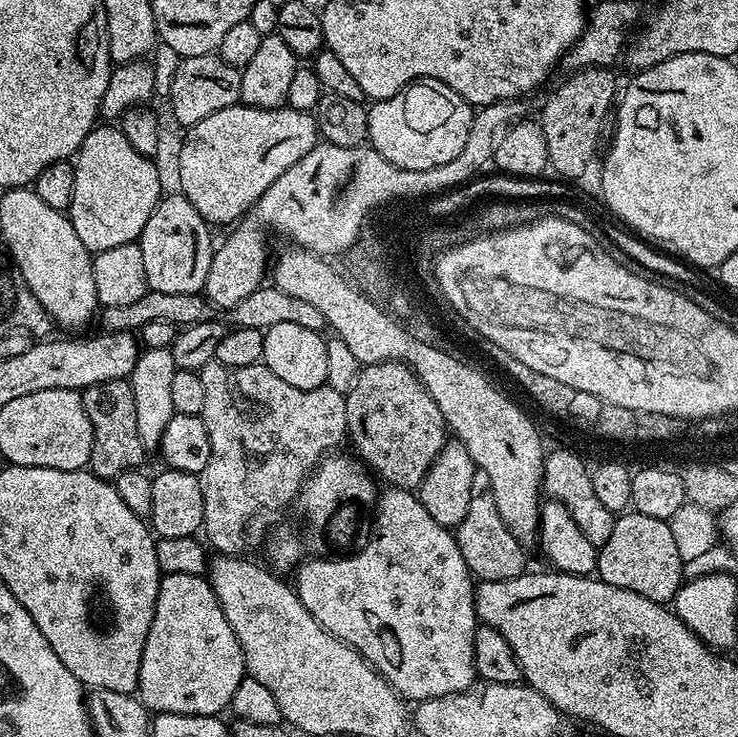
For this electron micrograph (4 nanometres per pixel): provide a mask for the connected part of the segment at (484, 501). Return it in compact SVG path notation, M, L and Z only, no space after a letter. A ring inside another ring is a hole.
M478 470L474 474L470 490L470 510L466 510L466 518L462 518L462 522L456 525L454 535L458 542L458 550L462 550L462 558L466 558L466 566L477 581L502 582L524 575L525 545L516 540L506 522L502 522L502 514L498 514L498 506L494 506L490 478L485 472Z

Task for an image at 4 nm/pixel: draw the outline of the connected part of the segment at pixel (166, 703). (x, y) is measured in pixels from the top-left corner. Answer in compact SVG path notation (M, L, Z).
M163 573L158 586L158 602L154 606L154 622L150 624L150 634L146 636L146 646L142 652L138 695L144 701L144 705L156 714L169 712L170 714L182 714L183 716L216 716L220 714L223 708L225 711L231 705L234 698L234 690L238 690L238 682L242 682L245 675L244 651L234 634L234 630L230 630L230 622L226 622L226 614L222 614L222 606L214 594L212 585L208 583L204 576Z

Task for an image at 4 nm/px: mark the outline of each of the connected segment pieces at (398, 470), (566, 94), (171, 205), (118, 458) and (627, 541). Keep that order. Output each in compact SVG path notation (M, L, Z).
M387 360L366 364L356 376L356 383L344 397L346 402L347 439L352 440L355 455L385 485L394 488L419 489L434 458L446 443L446 425L442 410L434 406L434 398L426 394L406 364Z
M581 68L569 76L572 77L565 84L558 85L549 94L538 115L538 123L546 138L548 168L556 171L557 177L576 180L592 164L600 127L607 116L609 119L618 100L618 84L616 88L616 76L608 68Z
M183 194L161 195L138 241L149 289L162 294L197 294L203 289L214 251L213 229Z
M128 380L102 382L83 389L84 409L92 427L92 449L87 467L103 480L115 481L118 474L139 469L146 459L142 438L138 438L137 415L134 414L134 390Z
M635 510L617 515L606 546L599 548L596 554L599 579L622 590L634 590L634 594L642 594L642 598L663 605L675 601L676 592L686 576L685 565L686 561L678 554L668 521L650 518L650 514Z

